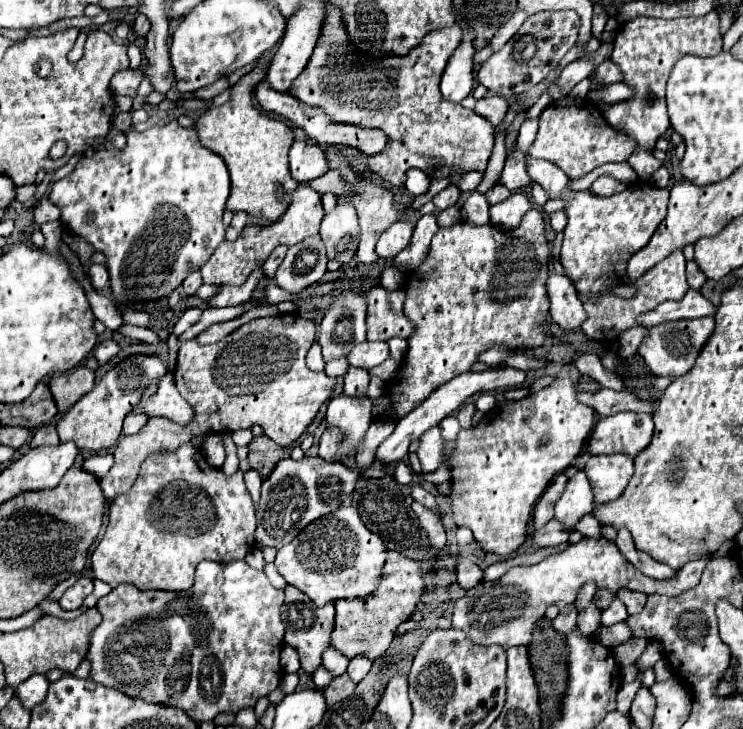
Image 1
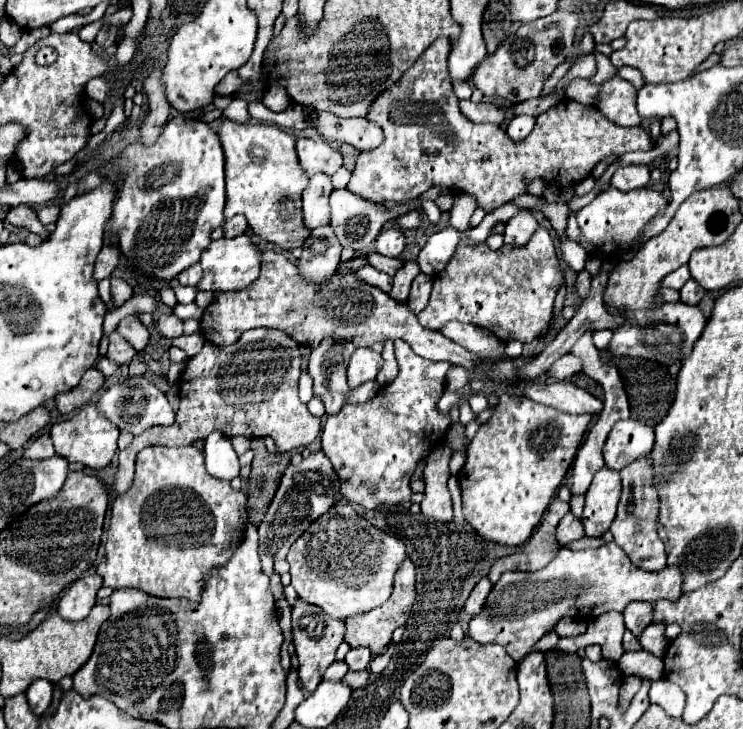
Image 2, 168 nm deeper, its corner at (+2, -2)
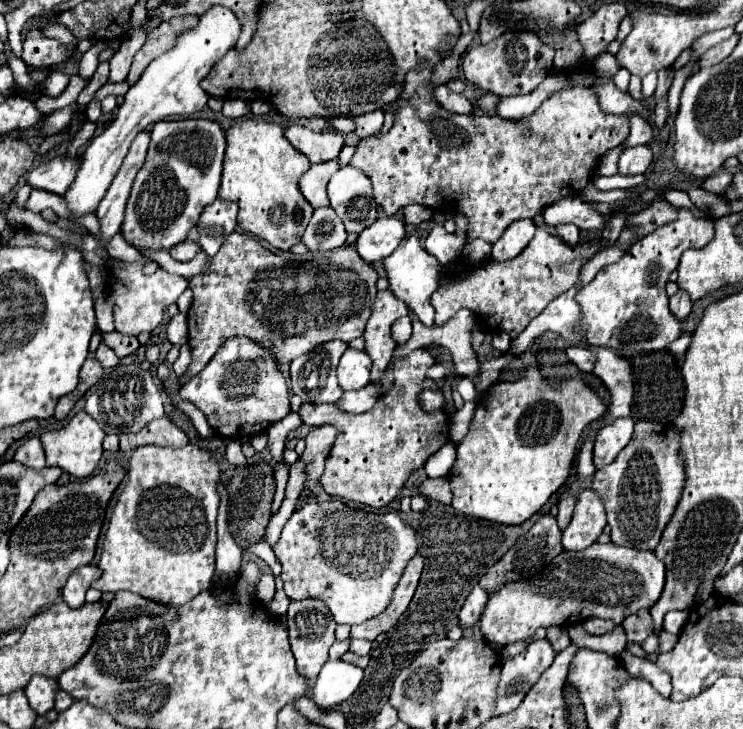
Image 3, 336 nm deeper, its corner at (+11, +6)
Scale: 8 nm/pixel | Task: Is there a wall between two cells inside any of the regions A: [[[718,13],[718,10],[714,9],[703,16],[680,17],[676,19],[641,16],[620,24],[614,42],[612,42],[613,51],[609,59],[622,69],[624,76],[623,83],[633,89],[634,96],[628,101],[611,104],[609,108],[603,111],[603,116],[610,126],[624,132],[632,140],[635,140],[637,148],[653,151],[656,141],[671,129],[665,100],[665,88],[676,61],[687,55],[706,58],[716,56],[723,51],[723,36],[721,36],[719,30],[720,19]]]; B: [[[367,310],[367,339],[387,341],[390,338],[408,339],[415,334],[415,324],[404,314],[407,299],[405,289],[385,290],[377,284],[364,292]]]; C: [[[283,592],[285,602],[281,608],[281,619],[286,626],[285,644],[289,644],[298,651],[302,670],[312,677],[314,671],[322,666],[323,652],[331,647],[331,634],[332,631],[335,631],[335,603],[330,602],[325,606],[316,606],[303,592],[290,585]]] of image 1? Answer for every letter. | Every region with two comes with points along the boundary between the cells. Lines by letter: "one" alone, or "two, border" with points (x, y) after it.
A: one
B: one
C: one

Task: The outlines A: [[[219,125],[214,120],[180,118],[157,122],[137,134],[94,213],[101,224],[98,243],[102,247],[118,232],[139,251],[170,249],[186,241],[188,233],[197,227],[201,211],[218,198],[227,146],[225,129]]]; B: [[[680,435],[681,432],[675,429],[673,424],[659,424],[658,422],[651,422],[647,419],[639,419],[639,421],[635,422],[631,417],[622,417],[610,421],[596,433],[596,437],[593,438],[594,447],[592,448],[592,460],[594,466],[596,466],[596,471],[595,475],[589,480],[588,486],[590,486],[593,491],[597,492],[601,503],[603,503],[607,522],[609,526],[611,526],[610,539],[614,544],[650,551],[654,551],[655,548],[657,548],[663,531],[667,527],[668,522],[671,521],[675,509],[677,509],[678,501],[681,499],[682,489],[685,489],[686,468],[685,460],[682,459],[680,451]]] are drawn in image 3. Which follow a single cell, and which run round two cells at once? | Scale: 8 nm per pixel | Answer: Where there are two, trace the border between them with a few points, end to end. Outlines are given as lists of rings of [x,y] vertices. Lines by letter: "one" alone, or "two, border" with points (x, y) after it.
A: two, border (149, 130), (149, 145), (145, 161), (136, 173), (131, 185), (121, 220), (120, 231)
B: two, border (635, 422), (631, 439), (620, 450), (614, 460), (596, 469)

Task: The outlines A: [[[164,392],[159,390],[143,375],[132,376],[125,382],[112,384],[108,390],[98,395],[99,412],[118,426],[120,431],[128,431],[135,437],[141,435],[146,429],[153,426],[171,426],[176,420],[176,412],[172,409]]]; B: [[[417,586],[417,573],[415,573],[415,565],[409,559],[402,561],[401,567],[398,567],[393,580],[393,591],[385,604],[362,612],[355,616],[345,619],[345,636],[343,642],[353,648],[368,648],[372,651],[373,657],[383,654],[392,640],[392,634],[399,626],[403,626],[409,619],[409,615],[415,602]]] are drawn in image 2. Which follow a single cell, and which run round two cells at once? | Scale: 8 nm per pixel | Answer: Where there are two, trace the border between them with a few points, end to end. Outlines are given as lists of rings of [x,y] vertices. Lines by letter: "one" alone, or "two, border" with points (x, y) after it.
A: one
B: one

